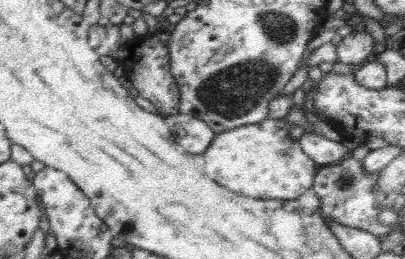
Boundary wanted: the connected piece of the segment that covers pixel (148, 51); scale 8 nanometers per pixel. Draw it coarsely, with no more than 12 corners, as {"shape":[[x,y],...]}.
{"shape":[[91,25],[88,44],[123,66],[137,99],[179,113],[170,33],[121,42],[119,26]]}

